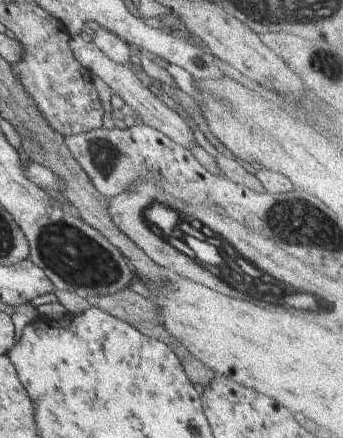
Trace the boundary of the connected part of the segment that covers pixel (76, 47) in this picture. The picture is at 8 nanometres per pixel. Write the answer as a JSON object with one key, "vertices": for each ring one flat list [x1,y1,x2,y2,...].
{"vertices":[[81,34,71,36,68,45,75,56,78,67,89,69,91,75,96,75,103,79,103,81,111,87,113,94,119,95,119,97,123,99,127,112,132,112,132,114,139,116,139,123,159,130,169,137,171,141,187,149,190,149,196,142,191,134,193,130,187,125,187,117,181,119,173,109,169,109,167,105,163,105,161,99,155,96,148,87,143,85,141,79,137,77,129,66,114,62,110,57,107,57,93,41,85,41]]}

